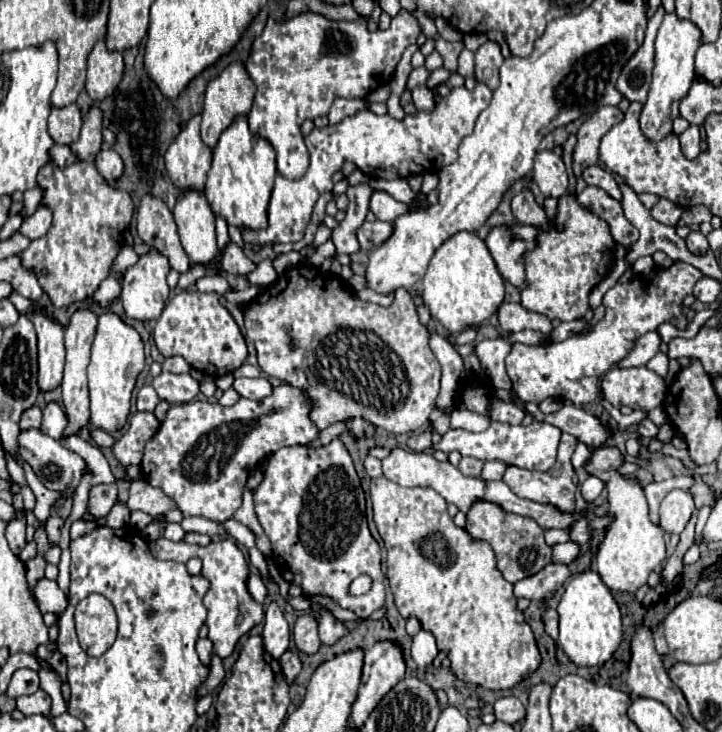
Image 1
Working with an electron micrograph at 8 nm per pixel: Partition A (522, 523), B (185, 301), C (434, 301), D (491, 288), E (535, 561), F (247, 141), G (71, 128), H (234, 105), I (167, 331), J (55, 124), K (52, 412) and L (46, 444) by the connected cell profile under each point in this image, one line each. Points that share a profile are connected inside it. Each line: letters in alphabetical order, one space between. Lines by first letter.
A E
B I
C D
F
G J
H
K
L

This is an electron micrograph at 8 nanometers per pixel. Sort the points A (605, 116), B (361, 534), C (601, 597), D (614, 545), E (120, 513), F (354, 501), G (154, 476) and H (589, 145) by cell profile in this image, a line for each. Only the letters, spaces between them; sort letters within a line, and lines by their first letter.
A H
B F
C
D
E
G

